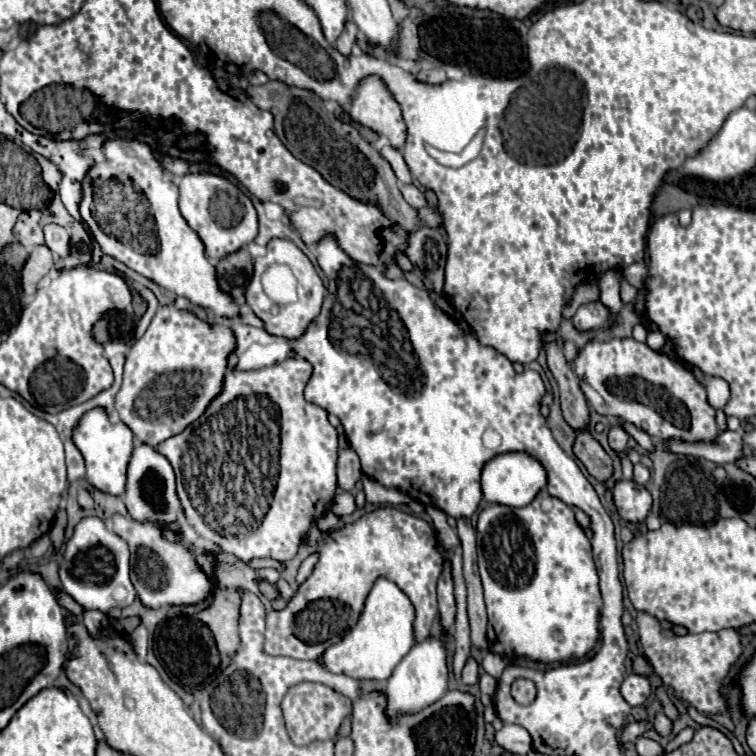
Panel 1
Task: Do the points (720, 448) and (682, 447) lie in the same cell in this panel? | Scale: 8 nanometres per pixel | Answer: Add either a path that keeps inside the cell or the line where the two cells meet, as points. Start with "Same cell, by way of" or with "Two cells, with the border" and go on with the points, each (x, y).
Same cell, by way of (701, 449)

